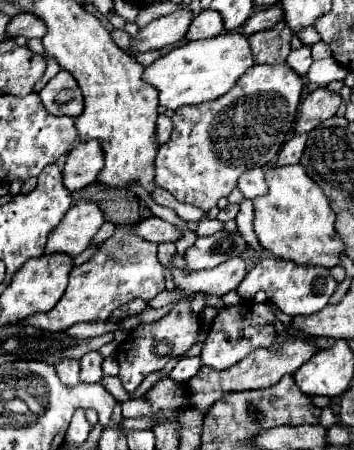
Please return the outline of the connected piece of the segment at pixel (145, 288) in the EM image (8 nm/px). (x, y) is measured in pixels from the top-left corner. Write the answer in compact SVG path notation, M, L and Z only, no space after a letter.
M130 224L116 226L114 234L88 258L82 266L70 270L68 288L62 300L44 314L34 314L20 324L32 324L40 330L48 332L64 332L72 324L78 322L94 322L94 320L108 320L114 310L122 304L142 298L152 300L158 292L164 290L164 266L156 258L156 244L136 236Z

